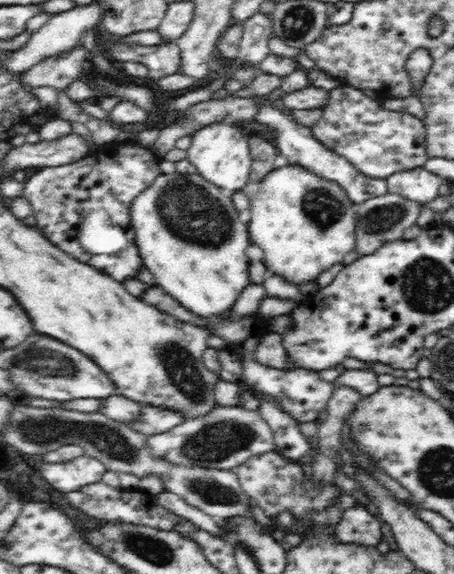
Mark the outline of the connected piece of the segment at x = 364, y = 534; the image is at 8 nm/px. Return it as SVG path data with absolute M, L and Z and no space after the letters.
M356 504L343 512L339 526L333 530L338 542L377 546L383 537L380 519L371 515L365 506Z

